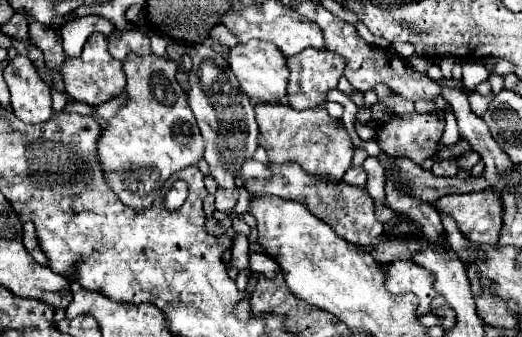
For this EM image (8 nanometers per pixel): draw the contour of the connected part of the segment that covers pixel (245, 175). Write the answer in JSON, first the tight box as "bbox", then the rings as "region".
{"bbox":[239,160,271,184],"region":[[[245,160],[243,168],[239,172],[239,182],[243,184],[249,178],[269,178],[269,176],[271,176],[271,172],[265,168],[265,164],[255,162],[255,160]]]}

